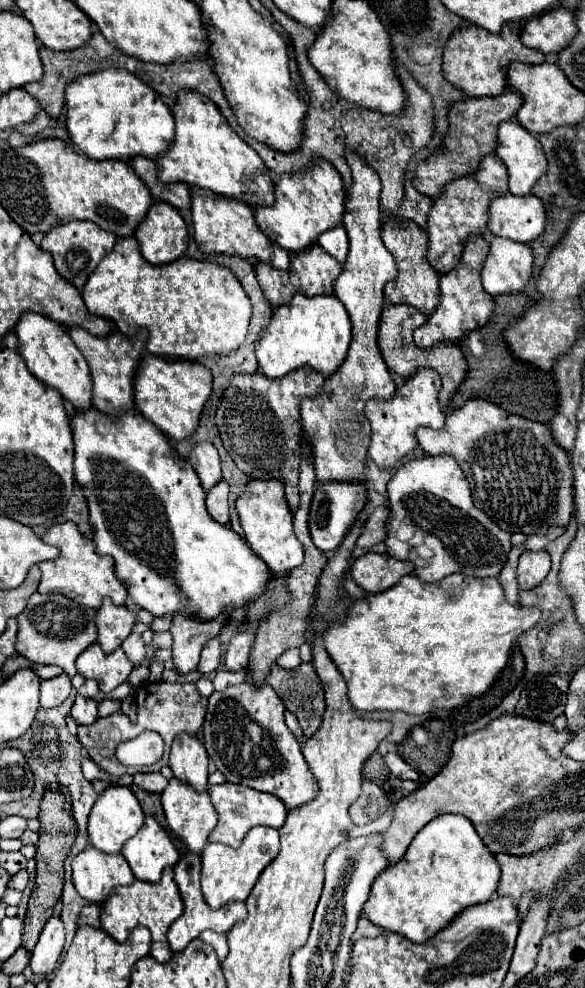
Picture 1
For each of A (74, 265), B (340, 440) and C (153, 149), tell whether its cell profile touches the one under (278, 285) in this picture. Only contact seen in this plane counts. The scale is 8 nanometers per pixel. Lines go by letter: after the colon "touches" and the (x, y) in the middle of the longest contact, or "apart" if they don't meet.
A: apart
B: touches (336, 279)
C: apart

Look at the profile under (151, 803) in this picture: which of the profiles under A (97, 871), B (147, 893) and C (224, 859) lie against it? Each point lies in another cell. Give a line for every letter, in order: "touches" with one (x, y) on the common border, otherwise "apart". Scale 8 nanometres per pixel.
A: apart
B: apart
C: apart

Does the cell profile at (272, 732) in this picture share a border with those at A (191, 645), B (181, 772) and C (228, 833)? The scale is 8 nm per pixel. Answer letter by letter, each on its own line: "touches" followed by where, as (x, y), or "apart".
A: apart
B: touches (206, 751)
C: touches (260, 791)

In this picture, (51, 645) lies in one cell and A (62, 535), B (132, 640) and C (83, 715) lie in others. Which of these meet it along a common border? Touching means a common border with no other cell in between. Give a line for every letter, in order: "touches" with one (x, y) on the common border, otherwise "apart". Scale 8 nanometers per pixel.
A: touches (68, 597)
B: apart
C: apart

